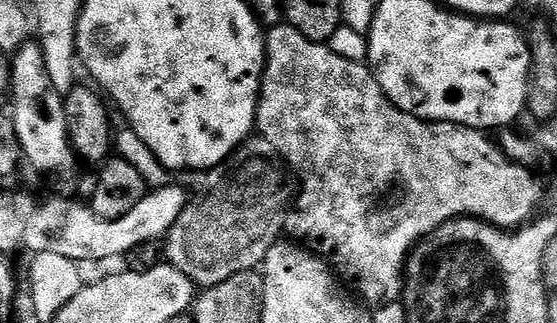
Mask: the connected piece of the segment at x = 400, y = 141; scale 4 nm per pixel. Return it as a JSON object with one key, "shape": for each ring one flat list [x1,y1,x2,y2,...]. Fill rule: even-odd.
{"shape":[[287,22,270,27,265,37,265,69,261,75,261,94,257,97,255,128,263,139,271,142,271,146,275,146,275,150,279,150,279,154,285,153,285,160,291,158,292,162,301,168,302,176,305,179,304,197,299,198,297,202,301,208,305,208,305,212,301,212,301,216,297,216,297,220,287,218,285,232,293,235,290,237,308,248,314,256,320,256,346,285,351,286,352,291,366,305,395,304,402,299,405,287,403,273,407,267,409,253,426,236,431,236,435,230,442,228,447,221,472,218,484,220,485,223,492,224,494,228,501,229,501,170,499,170,499,166,491,164,491,160,473,160,473,156,477,156,477,144,485,144,490,140,484,131,465,128,461,124,426,122,417,116,407,114,401,108,396,108,385,97,385,91,379,86,372,67,359,61,348,61,347,58,340,57,339,54,332,51,328,43,317,44,313,40,308,40],[467,154,471,154,471,160,463,160]]}

